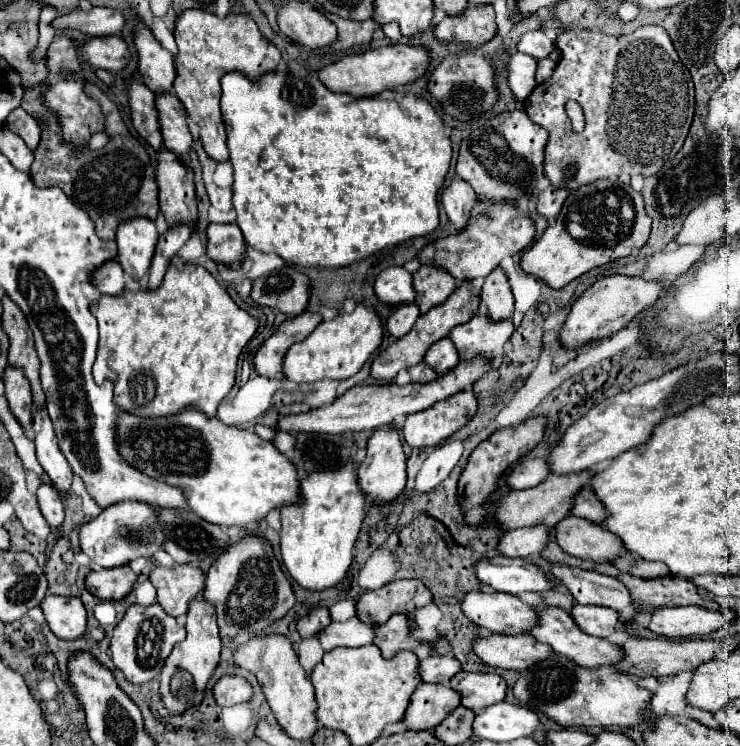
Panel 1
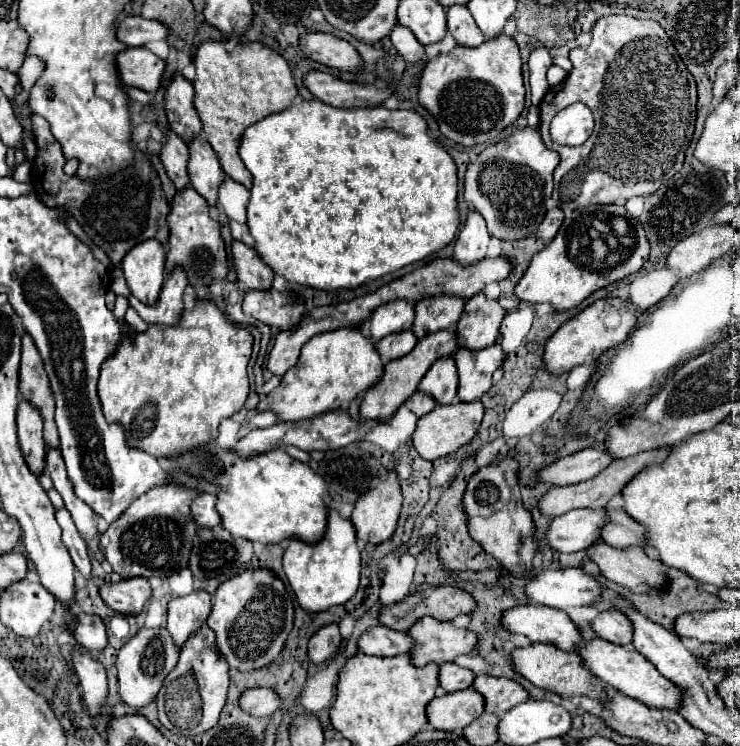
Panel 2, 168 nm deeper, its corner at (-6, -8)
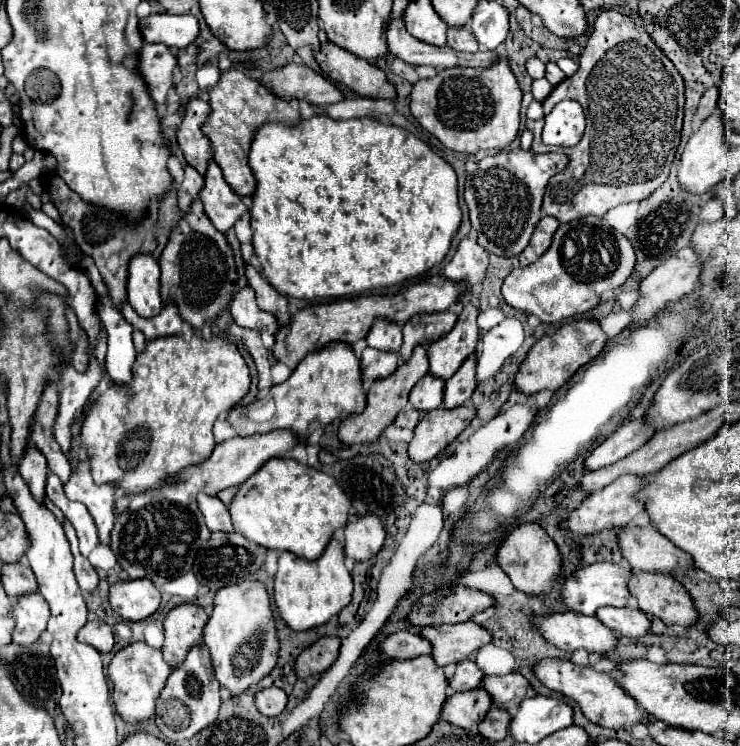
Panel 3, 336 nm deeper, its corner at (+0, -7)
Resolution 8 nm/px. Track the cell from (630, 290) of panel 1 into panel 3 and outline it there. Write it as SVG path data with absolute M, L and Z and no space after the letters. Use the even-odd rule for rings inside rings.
M573 320L563 324L555 334L545 334L537 344L533 344L515 374L515 390L527 396L543 390L559 390L579 368L587 366L605 348L605 344L607 336L595 320Z

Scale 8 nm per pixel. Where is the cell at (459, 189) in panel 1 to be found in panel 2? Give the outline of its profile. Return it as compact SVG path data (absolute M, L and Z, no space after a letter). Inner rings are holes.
M469 207L467 221L455 241L453 257L461 265L473 265L487 255L487 245L489 245L489 231L483 223L483 217L473 207Z

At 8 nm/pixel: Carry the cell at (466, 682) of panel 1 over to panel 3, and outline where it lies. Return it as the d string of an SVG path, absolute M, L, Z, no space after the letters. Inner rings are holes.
M511 672L507 676L485 676L483 686L491 694L493 704L497 708L507 710L509 714L515 714L517 706L525 698L535 696L535 690L527 682L527 678L523 674L519 674L519 672Z

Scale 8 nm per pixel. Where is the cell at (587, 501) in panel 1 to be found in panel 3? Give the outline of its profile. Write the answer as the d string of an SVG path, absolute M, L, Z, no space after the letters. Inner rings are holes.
M625 528L619 534L619 546L623 550L625 560L633 566L633 570L643 570L643 572L651 572L651 574L677 574L677 568L681 570L693 570L693 560L689 558L689 554L685 554L683 550L679 550L673 542L669 542L663 534L651 530L651 528Z

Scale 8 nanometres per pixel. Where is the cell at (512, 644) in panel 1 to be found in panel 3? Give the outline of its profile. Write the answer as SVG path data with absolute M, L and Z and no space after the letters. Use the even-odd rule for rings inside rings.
M545 658L535 666L535 674L547 688L573 698L581 706L583 714L595 724L619 730L649 722L649 714L639 710L633 696L629 696L609 674L597 672L591 666L579 666L573 664L571 660L561 660L561 658Z

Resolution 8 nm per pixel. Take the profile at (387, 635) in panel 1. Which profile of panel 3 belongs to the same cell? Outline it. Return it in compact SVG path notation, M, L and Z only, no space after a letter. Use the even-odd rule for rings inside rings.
M475 622L425 626L421 636L433 644L433 660L439 666L467 660L475 650L491 642L491 634Z

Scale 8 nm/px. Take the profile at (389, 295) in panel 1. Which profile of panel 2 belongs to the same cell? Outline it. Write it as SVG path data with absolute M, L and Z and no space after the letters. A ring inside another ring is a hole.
M401 299L383 303L373 313L371 335L373 339L379 341L389 333L397 333L413 327L413 319L415 319L415 303L401 301Z

